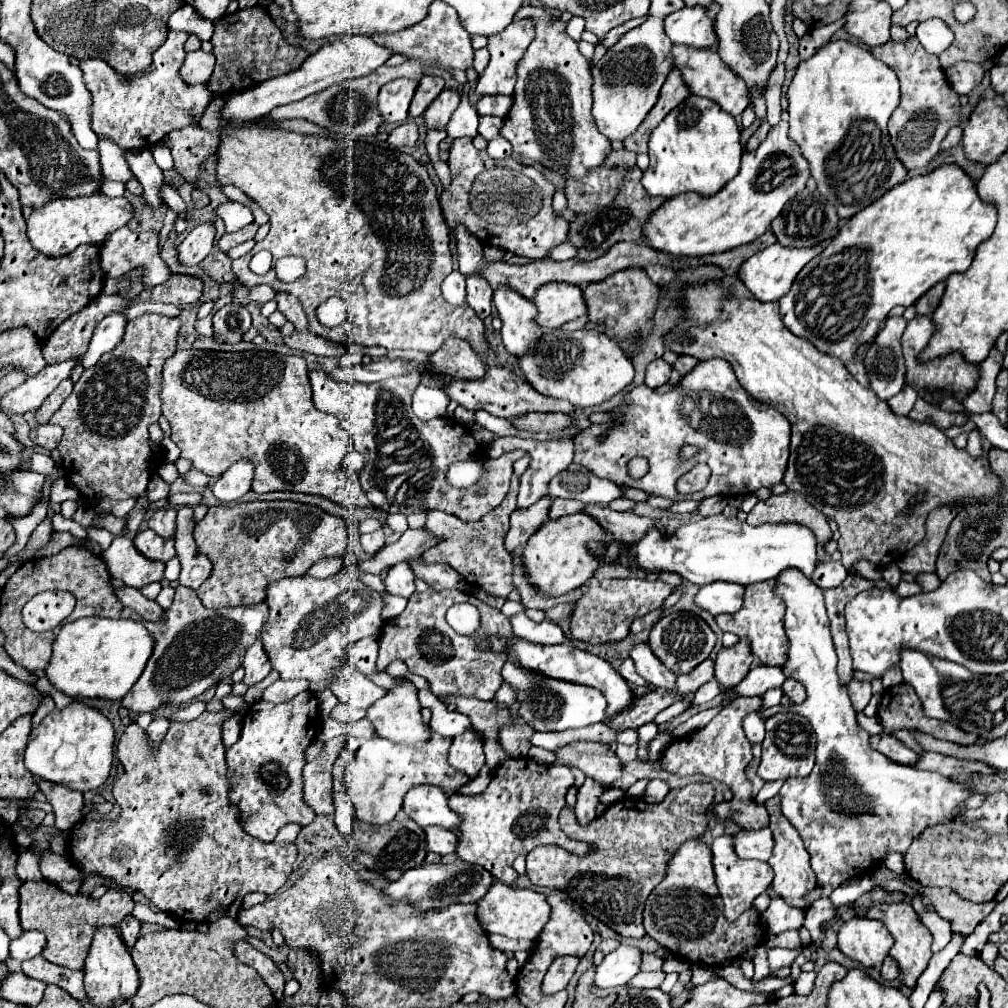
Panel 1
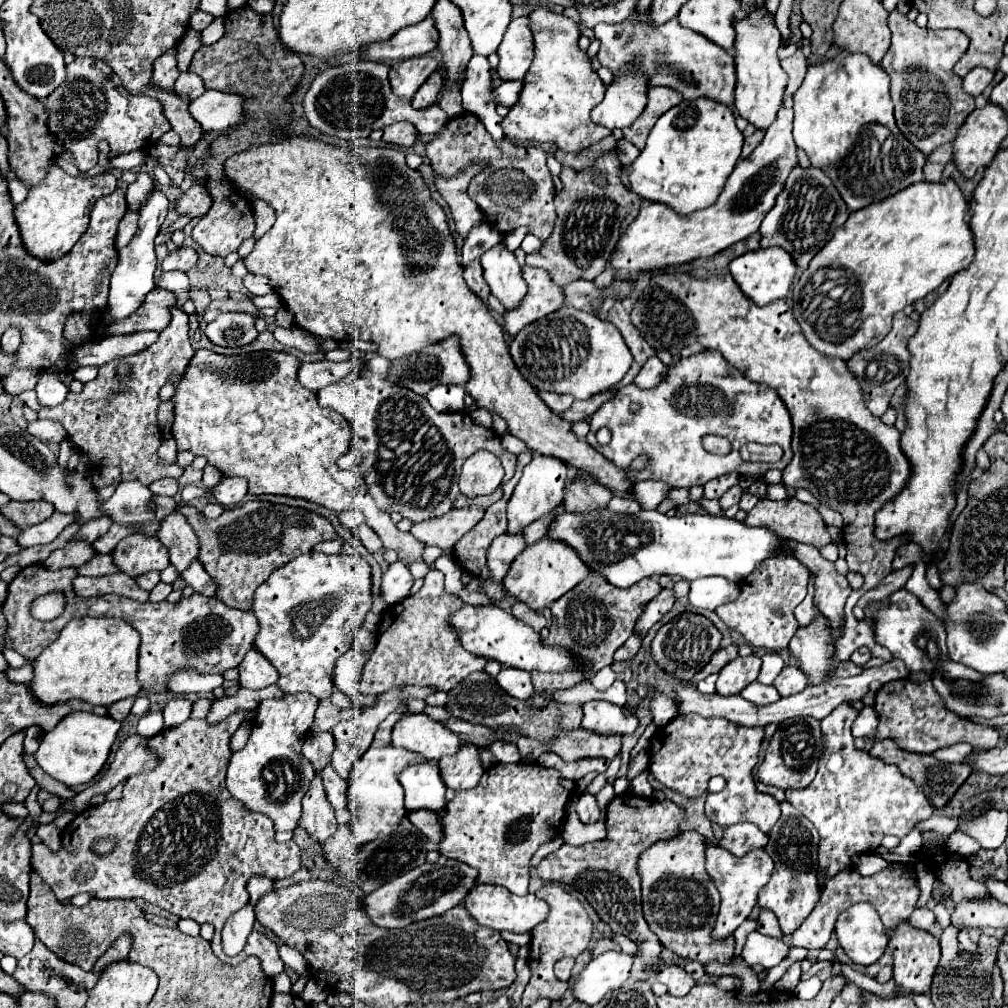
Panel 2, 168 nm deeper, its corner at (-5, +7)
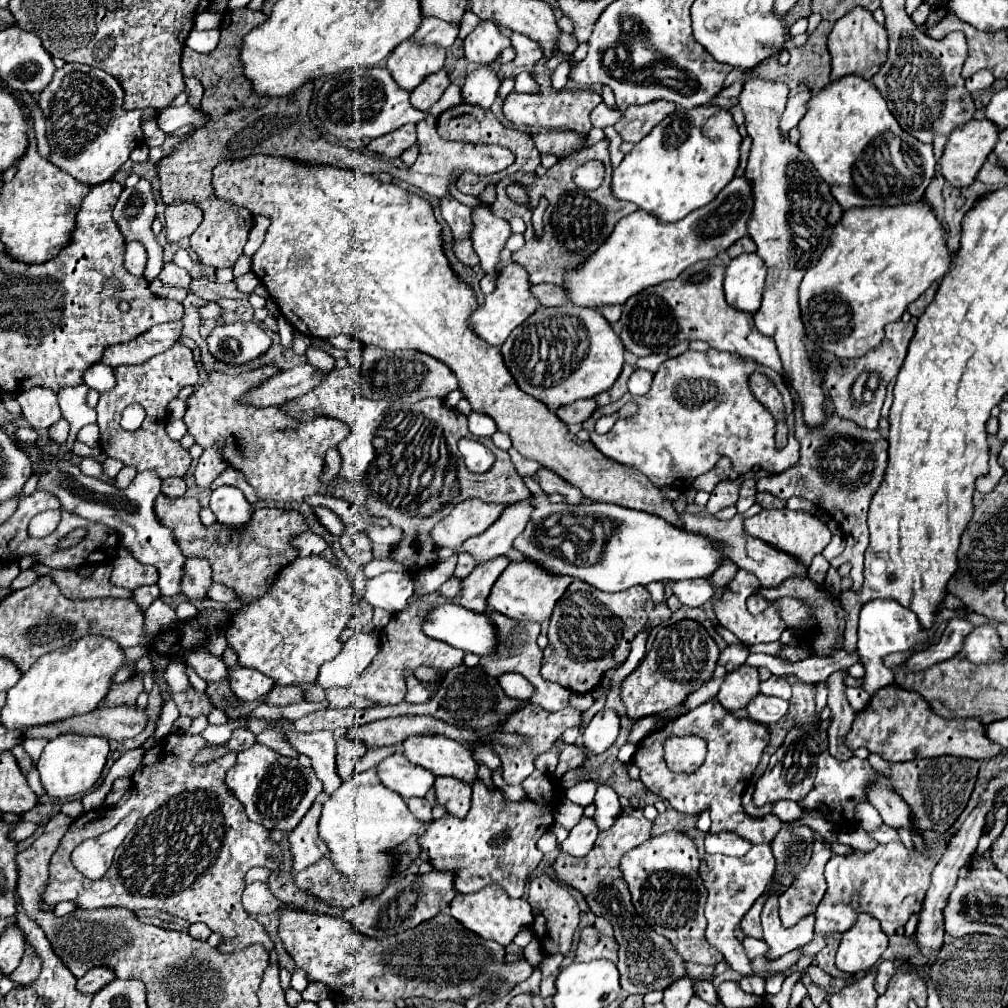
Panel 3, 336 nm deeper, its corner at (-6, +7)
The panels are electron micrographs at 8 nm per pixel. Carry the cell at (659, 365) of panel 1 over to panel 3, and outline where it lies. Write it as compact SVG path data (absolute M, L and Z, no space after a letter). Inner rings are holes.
M636 369L628 381L628 391L632 395L646 395L650 391L650 385L652 385L652 373L650 371L644 371L644 369Z

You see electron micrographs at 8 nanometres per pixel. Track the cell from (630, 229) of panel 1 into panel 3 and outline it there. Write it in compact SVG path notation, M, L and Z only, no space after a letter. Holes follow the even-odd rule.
M602 139L590 149L582 149L570 157L558 159L558 163L552 165L544 177L534 175L534 185L538 185L538 195L548 199L548 207L544 211L544 235L540 237L540 241L536 241L532 235L526 235L524 247L512 253L512 261L528 271L530 283L562 285L562 275L564 275L562 267L586 261L588 255L592 255L608 239L616 221L638 209L636 205L616 201L610 195L610 175L612 167L610 167L606 139ZM590 159L598 159L606 165L606 177L596 191L580 191L572 181L572 171Z

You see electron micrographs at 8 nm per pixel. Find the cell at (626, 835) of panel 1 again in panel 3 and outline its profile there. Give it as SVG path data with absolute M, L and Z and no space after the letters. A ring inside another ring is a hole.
M634 809L630 815L620 815L608 831L600 833L594 849L586 857L580 859L580 857L570 857L566 853L560 853L560 857L554 863L554 871L558 879L578 889L584 895L594 915L606 917L614 925L614 937L620 945L618 963L616 963L620 971L620 985L630 995L644 995L648 991L664 991L680 977L688 975L682 957L674 951L670 941L662 939L662 935L656 935L656 931L646 927L644 919L636 915L626 881L622 879L622 873L618 871L620 857L626 851L648 841L650 829L652 829L652 821L648 821L640 809Z

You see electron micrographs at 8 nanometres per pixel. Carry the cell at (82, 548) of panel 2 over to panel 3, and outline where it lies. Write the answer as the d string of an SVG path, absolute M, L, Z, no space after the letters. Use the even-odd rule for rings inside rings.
M26 569L26 571L22 571L22 573L12 581L10 589L12 589L12 591L14 591L14 589L24 589L24 587L32 585L36 579L38 579L38 575L36 575L32 569Z

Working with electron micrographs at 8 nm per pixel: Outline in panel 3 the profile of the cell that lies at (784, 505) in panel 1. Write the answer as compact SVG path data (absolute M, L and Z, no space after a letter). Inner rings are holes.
M762 509L758 515L744 521L744 529L748 535L776 547L778 551L796 557L800 563L806 563L806 567L812 563L814 555L822 553L822 549L830 543L832 537L826 523L822 523L818 517L804 511L790 511L790 509Z

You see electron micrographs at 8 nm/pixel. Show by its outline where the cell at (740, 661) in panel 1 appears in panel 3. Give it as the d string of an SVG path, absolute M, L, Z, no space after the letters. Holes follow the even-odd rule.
M742 665L726 675L718 691L718 701L726 711L734 713L738 709L744 709L746 703L750 703L750 699L758 695L758 685L760 685L758 669Z

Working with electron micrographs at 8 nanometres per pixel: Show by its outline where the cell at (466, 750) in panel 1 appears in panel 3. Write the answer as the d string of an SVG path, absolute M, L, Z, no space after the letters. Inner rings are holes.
M436 777L434 783L436 801L446 809L446 813L462 819L470 811L470 791L472 787L452 779L452 777Z

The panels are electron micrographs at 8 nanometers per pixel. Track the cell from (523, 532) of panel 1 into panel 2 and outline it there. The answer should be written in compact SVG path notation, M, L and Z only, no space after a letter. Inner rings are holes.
M517 531L517 535L503 533L497 539L493 539L489 551L487 551L487 565L491 569L491 579L501 581L507 571L511 561L525 549L525 537L523 531Z

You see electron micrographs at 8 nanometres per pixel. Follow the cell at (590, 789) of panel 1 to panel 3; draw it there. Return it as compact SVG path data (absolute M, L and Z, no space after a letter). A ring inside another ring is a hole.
M582 817L582 821L560 843L560 849L568 855L586 855L594 847L596 837L598 837L598 829L596 829L594 819Z

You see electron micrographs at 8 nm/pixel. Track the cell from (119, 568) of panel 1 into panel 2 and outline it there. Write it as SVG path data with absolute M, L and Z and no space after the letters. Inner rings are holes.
M147 571L145 575L139 575L135 581L137 581L137 585L139 585L141 589L151 591L151 589L159 583L159 573L157 573L157 571Z

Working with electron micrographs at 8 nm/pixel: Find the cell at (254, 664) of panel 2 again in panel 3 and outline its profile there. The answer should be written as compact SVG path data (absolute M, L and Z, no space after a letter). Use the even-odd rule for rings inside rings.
M236 667L234 671L230 671L228 681L230 681L230 691L242 701L256 701L262 695L266 695L274 685L270 677L250 667Z

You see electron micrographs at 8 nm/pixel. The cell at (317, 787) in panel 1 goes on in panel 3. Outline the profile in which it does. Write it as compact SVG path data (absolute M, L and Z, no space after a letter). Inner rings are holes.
M314 803L310 811L304 815L302 823L288 835L290 853L292 853L292 873L314 865L322 859L328 851L322 839L318 837L318 817L320 817L320 803Z

